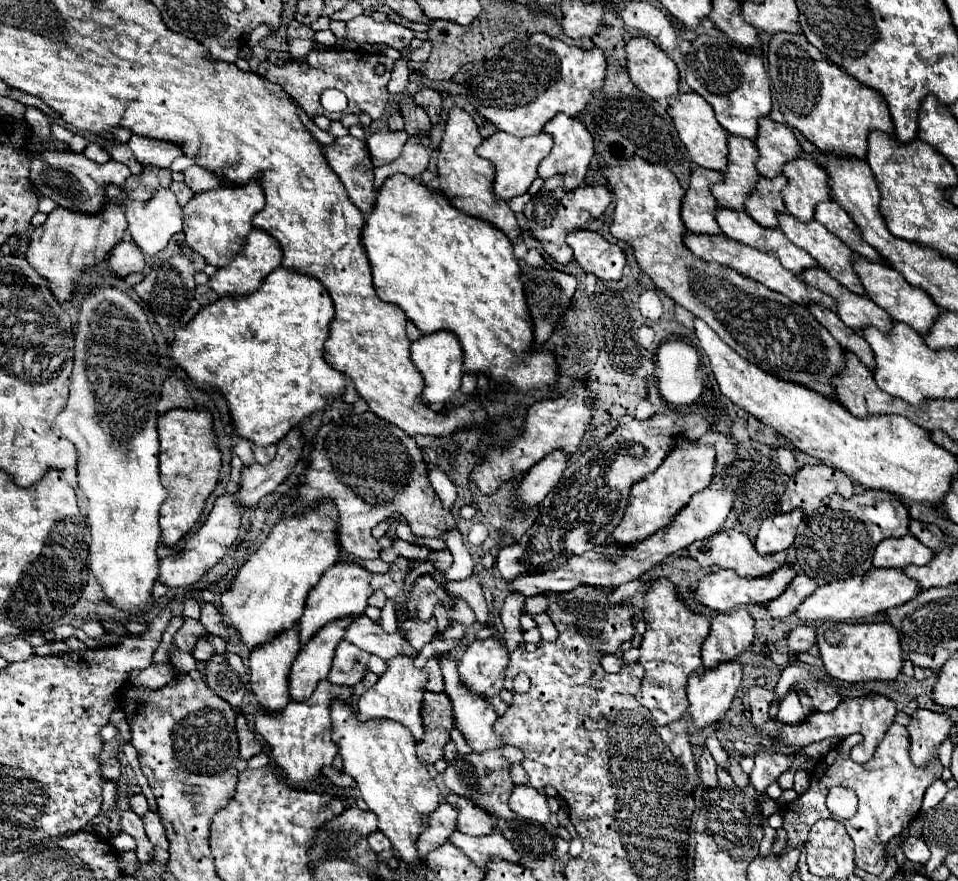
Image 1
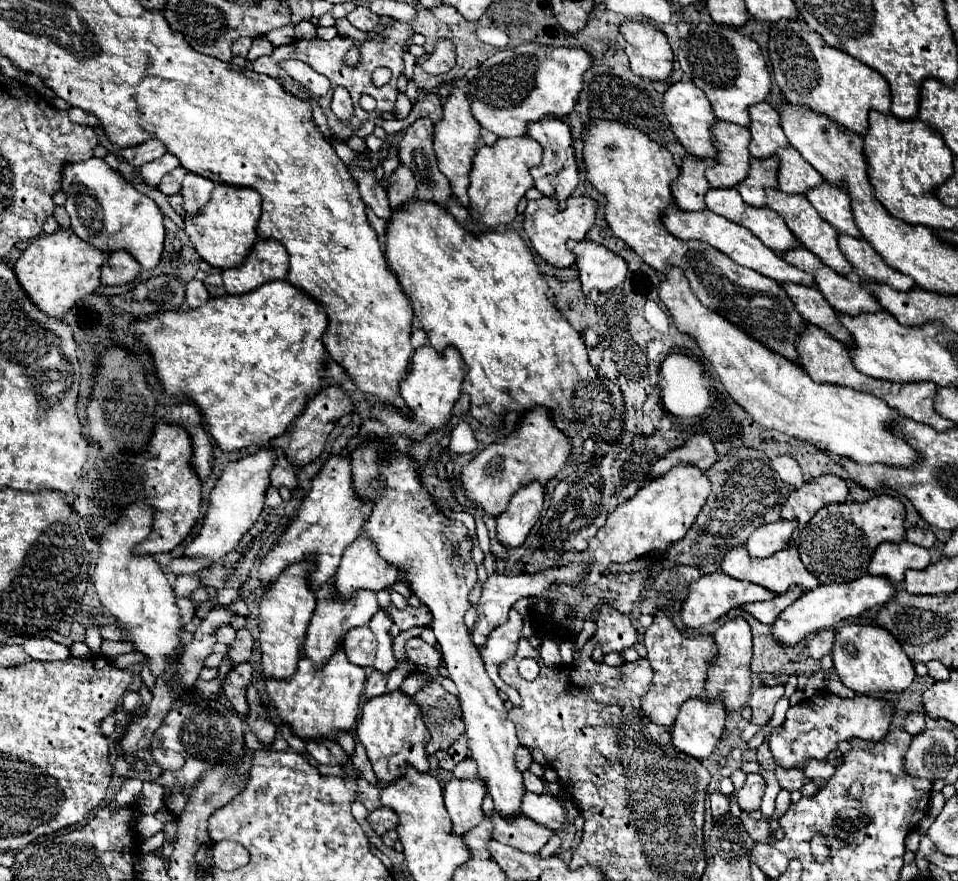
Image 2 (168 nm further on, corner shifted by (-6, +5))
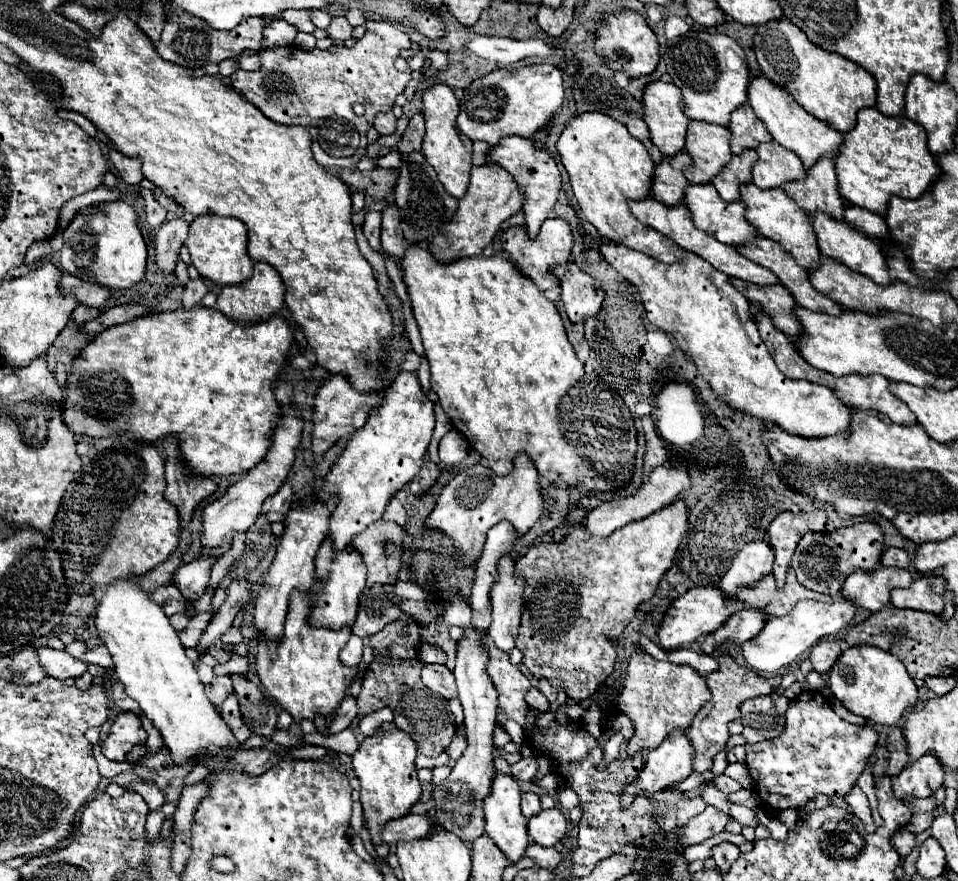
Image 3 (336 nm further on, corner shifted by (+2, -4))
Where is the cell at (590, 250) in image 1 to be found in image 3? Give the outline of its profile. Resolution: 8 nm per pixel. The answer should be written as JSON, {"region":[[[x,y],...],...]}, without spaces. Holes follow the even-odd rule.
{"region":[[[567,262],[551,268],[553,276],[561,282],[561,302],[567,318],[577,324],[589,316],[595,316],[601,308],[605,292],[593,288],[595,282],[589,274],[581,272],[577,264]]]}

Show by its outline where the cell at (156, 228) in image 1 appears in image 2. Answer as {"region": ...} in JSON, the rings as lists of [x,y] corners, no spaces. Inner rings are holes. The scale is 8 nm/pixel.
{"region":[[[91,157],[81,163],[65,163],[63,173],[61,173],[61,189],[67,195],[65,209],[71,217],[73,231],[81,239],[89,241],[91,245],[95,245],[101,251],[125,249],[141,263],[141,267],[145,271],[153,269],[159,263],[163,247],[165,247],[165,233],[167,233],[165,231],[165,217],[163,217],[159,205],[153,199],[149,199],[147,195],[139,193],[119,171],[113,171],[103,159],[97,159],[97,157]]]}

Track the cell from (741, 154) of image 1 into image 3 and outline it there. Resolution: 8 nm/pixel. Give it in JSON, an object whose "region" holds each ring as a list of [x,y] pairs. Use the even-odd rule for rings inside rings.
{"region":[[[691,120],[687,126],[685,150],[693,164],[685,168],[685,178],[691,184],[707,184],[731,160],[731,132],[725,126]]]}

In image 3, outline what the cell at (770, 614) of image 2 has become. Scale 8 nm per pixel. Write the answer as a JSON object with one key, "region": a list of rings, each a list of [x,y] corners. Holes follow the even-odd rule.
{"region":[[[747,608],[737,610],[719,630],[705,636],[705,640],[701,642],[701,652],[713,654],[725,642],[743,644],[743,642],[747,642],[749,638],[755,638],[761,632],[765,620],[767,620],[767,616],[763,612],[747,610]]]}

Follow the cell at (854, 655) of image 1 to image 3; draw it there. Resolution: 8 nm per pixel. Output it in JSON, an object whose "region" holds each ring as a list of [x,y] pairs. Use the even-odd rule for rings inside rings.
{"region":[[[855,646],[845,650],[829,672],[829,682],[835,698],[839,698],[851,714],[883,726],[895,726],[903,712],[917,704],[917,686],[905,666],[891,654],[873,646]]]}

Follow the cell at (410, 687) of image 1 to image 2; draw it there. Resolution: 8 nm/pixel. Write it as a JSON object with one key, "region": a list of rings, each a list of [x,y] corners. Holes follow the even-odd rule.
{"region":[[[401,689],[367,699],[363,703],[361,719],[355,733],[367,749],[367,757],[371,759],[381,787],[403,775],[405,765],[413,765],[417,771],[429,771],[429,761],[425,753],[425,745],[431,741],[429,729],[425,727],[421,707],[413,701],[411,695],[405,695]]]}

